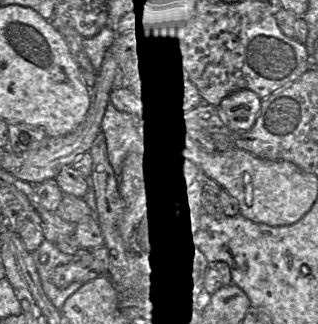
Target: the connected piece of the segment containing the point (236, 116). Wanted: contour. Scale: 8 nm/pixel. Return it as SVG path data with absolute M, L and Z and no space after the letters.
M249 89L237 90L217 104L218 113L232 132L246 131L254 124L261 101L262 99Z

